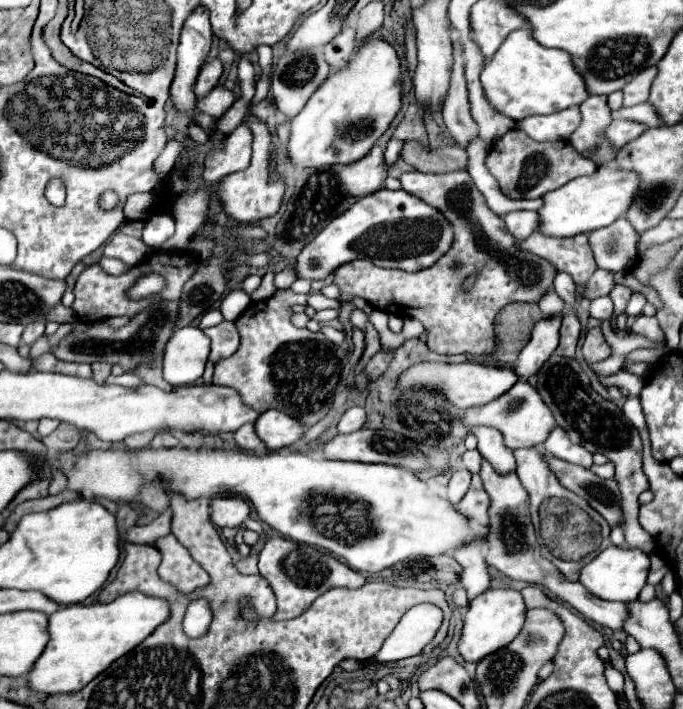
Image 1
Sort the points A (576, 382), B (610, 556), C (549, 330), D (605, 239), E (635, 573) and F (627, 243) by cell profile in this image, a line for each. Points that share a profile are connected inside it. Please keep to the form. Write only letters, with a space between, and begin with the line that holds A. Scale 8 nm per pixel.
A
B E
C
D F

